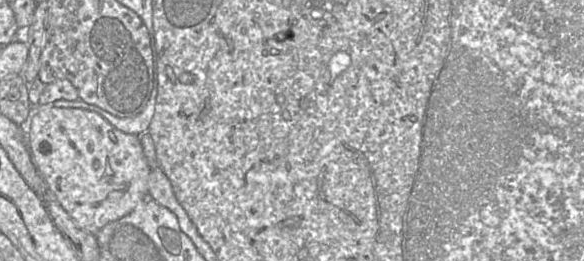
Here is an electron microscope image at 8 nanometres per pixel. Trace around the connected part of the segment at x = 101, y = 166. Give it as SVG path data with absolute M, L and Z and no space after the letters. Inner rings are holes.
M60 107L39 110L32 116L28 128L28 142L35 165L48 191L78 228L93 236L108 223L128 215L148 196L151 168L139 137L118 130L95 112Z

